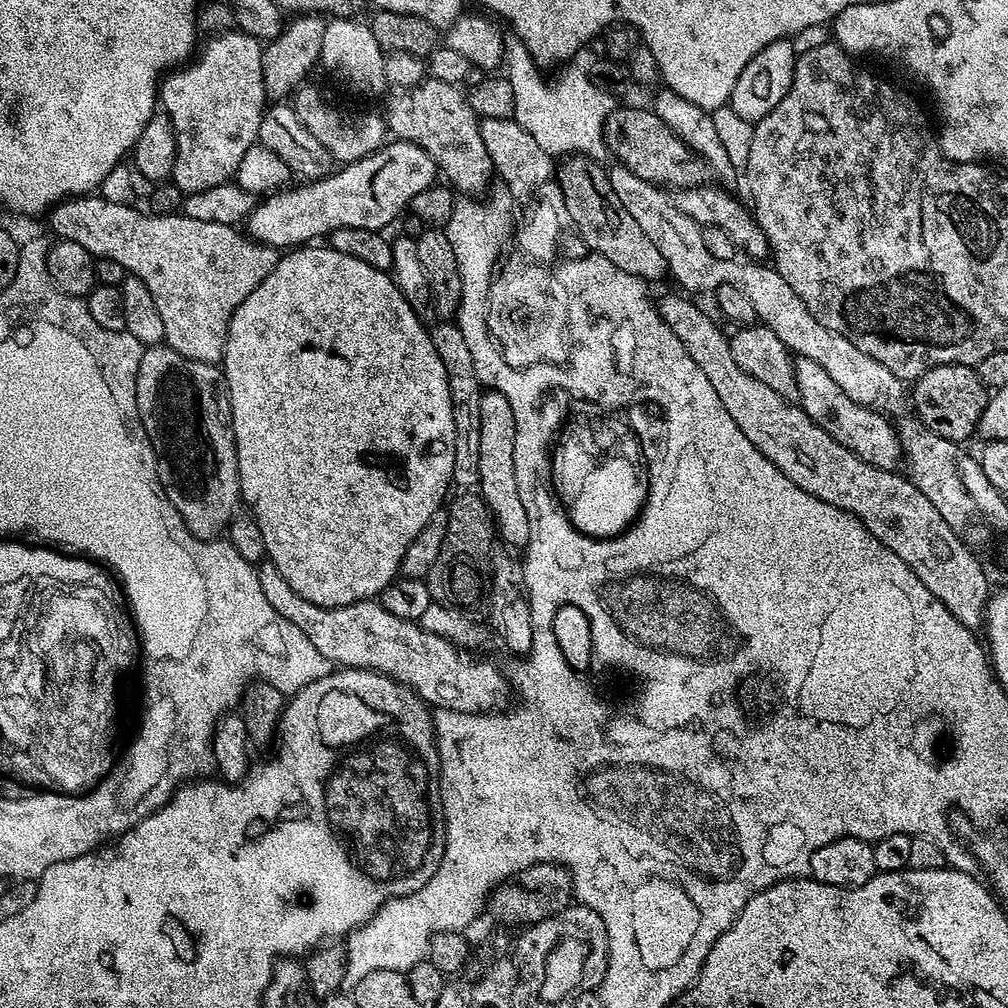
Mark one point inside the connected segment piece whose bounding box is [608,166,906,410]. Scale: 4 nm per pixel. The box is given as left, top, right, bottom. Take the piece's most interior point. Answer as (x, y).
(681, 240)

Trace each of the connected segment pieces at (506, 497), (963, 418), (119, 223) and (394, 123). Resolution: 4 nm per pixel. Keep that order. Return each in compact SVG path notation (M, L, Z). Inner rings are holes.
M499 390L480 393L480 425L478 426L478 494L484 500L494 521L495 531L508 546L523 549L532 533L530 512L519 498L514 478L515 418L510 402Z
M934 364L911 385L910 400L916 407L919 423L947 440L968 442L979 429L989 389L978 378L975 367L967 364ZM912 388L912 392L911 392Z
M85 194L75 198L69 198L60 201L55 208L51 209L52 228L57 232L55 235L59 239L78 242L78 246L82 246L82 250L89 252L93 258L99 258L101 261L103 261L102 259L113 260L118 267L125 268L125 273L128 276L136 276L142 282L146 282L146 290L150 290L150 298L154 298L154 306L158 306L158 315L162 317L164 340L166 341L167 347L172 348L186 358L197 360L203 364L215 365L217 362L223 361L224 347L228 341L228 327L232 321L234 310L238 310L238 306L242 306L242 302L246 302L246 298L250 298L252 291L264 281L266 274L270 274L270 270L274 270L278 259L277 249L273 248L271 244L262 244L259 240L252 239L251 236L241 231L239 227L230 224L202 222L198 218L190 218L183 214L153 216L144 210L139 212L134 207L131 203L119 204L118 202L108 202L100 194Z
M425 78L414 88L401 91L400 97L389 106L386 111L386 128L389 133L392 132L397 141L416 144L436 163L437 169L442 173L443 179L457 193L460 194L480 194L488 184L488 179L493 179L494 169L492 159L486 150L486 142L482 142L480 133L480 120L476 111L470 106L467 95L461 91L457 85L450 82L438 82L431 78Z

